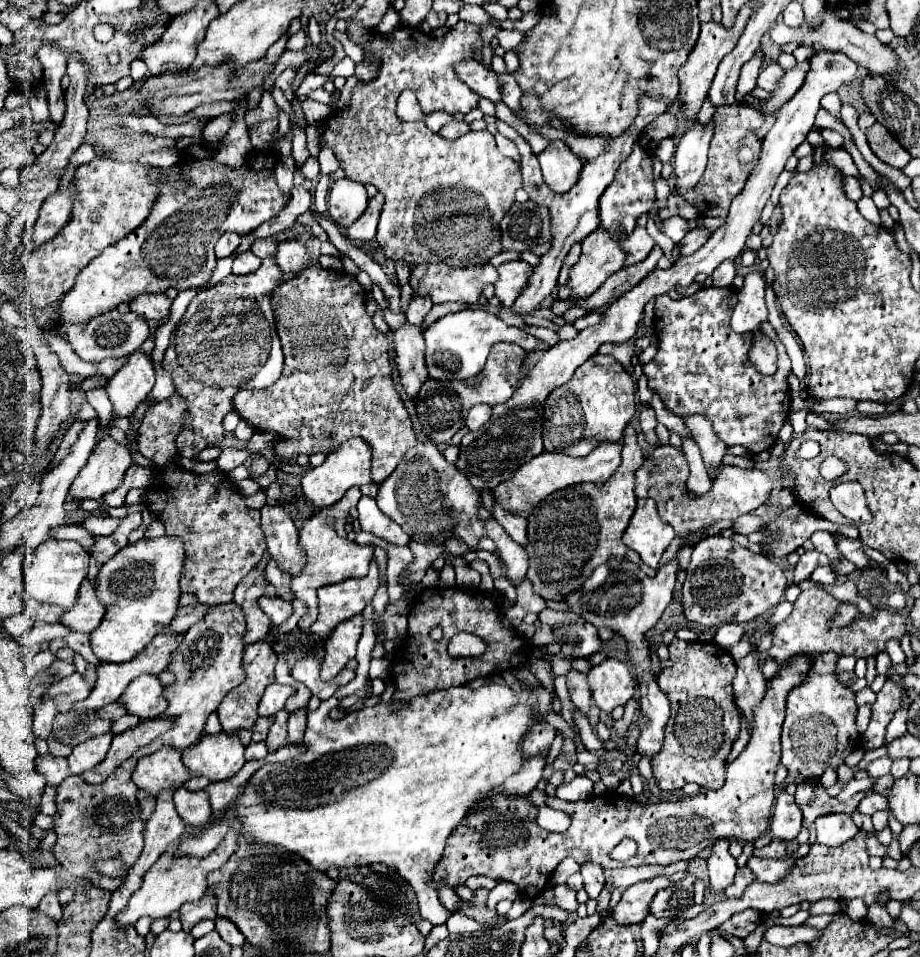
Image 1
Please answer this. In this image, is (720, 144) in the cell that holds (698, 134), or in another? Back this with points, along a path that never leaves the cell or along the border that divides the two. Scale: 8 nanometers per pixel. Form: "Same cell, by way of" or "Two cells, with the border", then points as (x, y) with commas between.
Two cells, with the border (683, 199), (697, 185), (701, 180), (702, 174), (705, 172), (708, 150), (714, 135), (713, 118)

